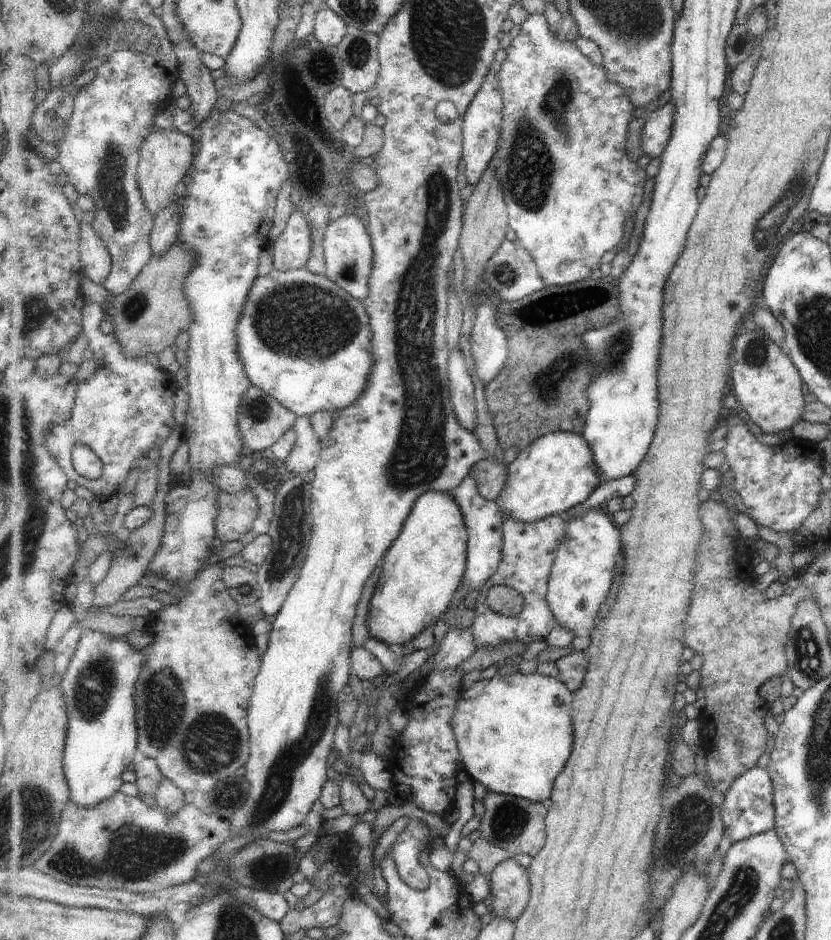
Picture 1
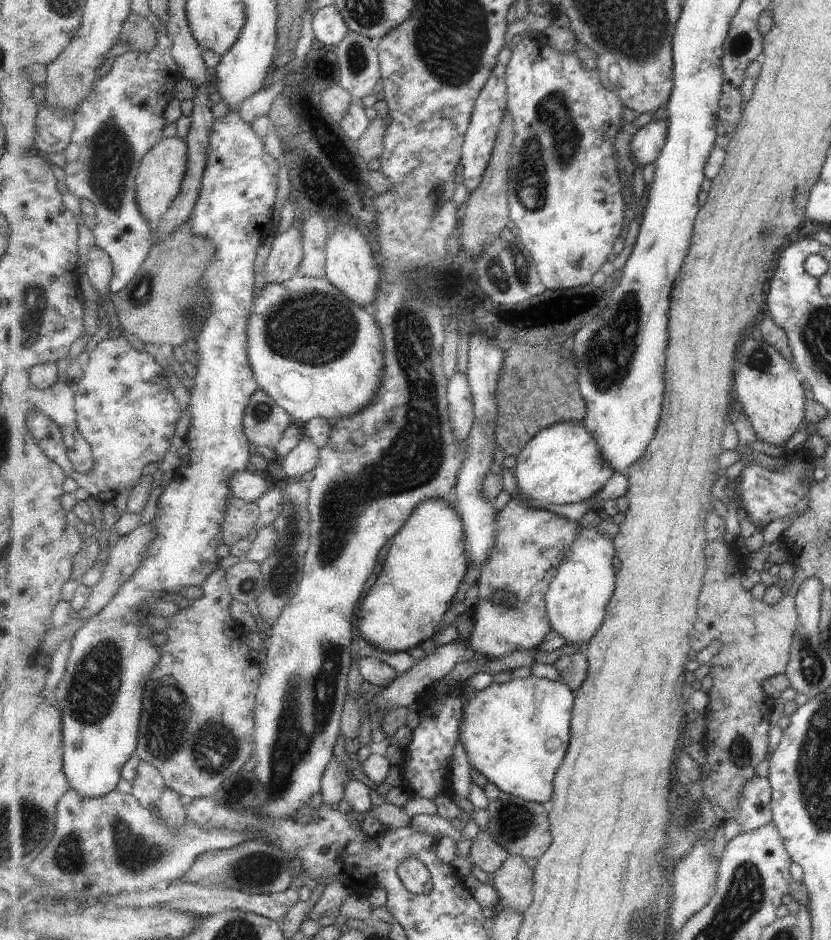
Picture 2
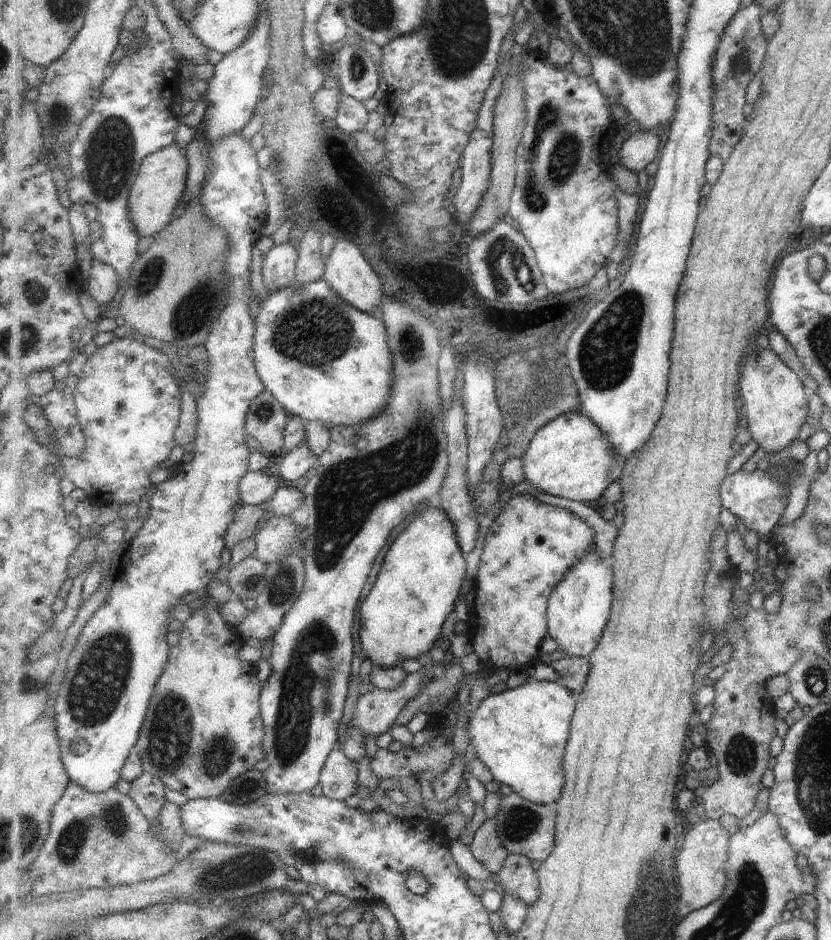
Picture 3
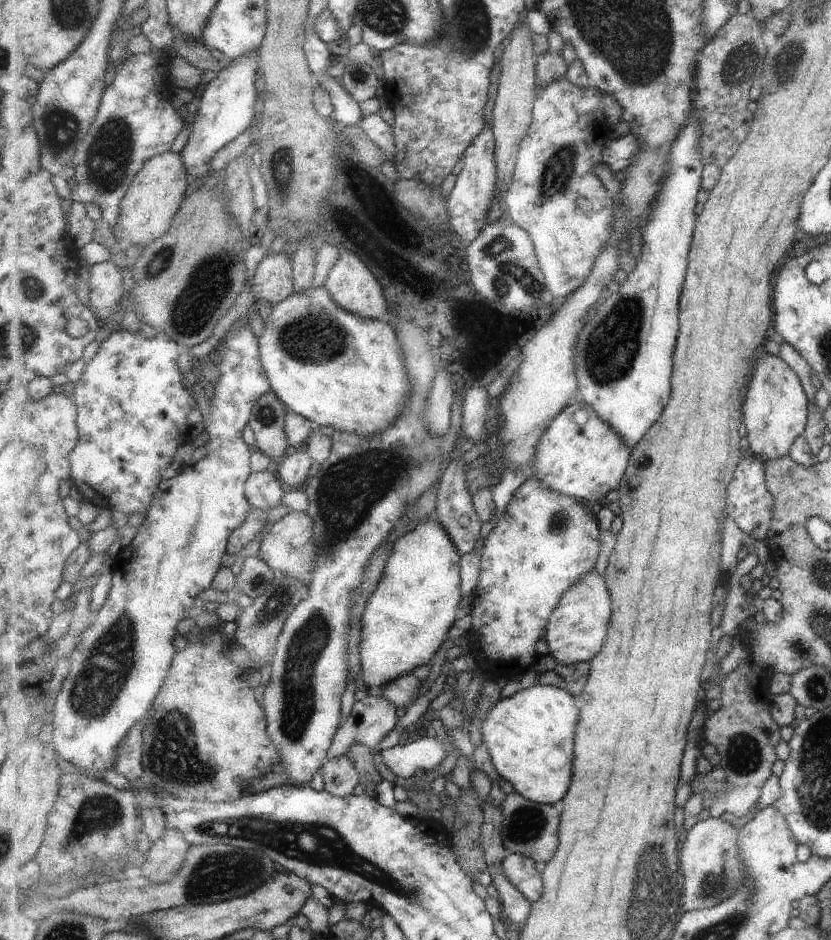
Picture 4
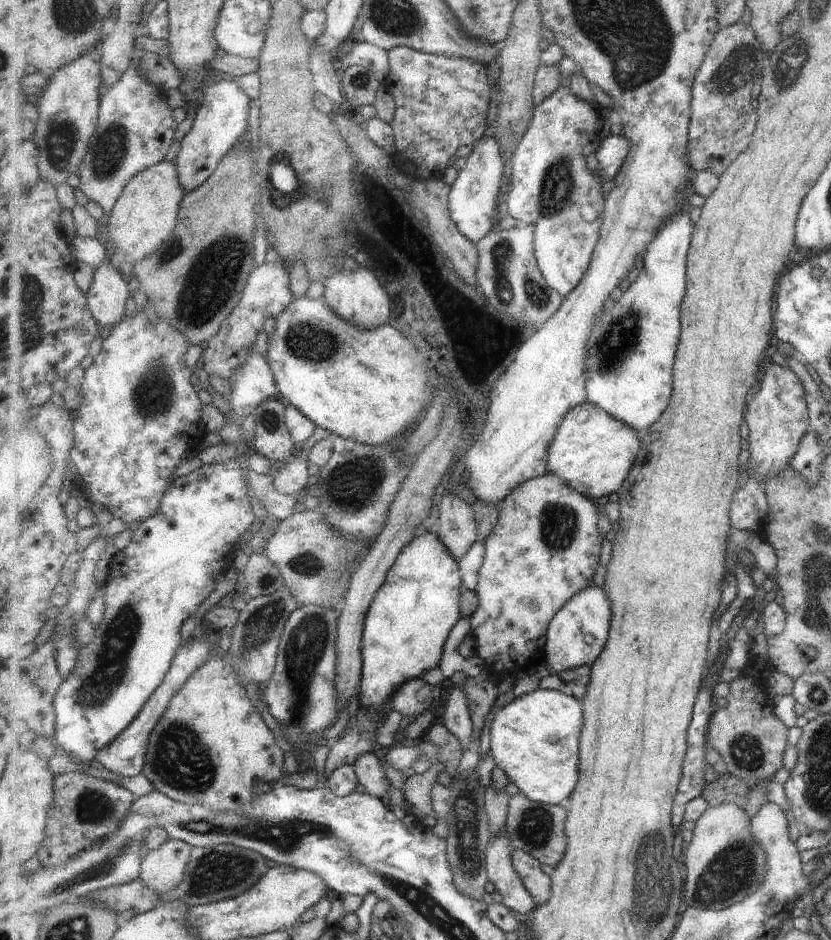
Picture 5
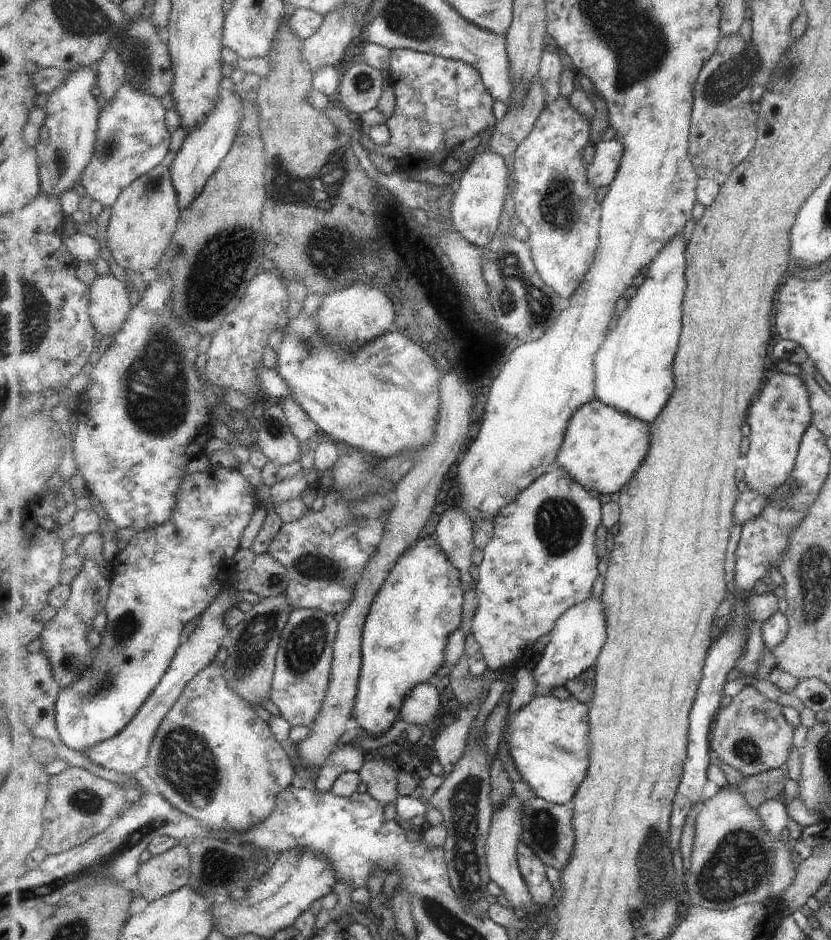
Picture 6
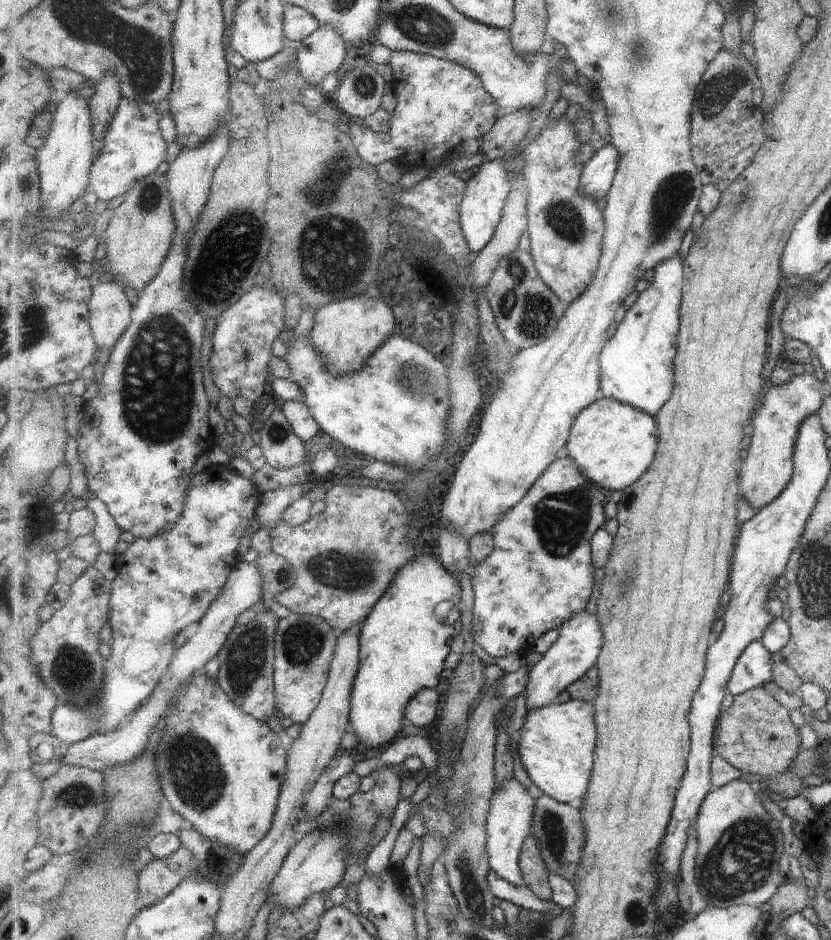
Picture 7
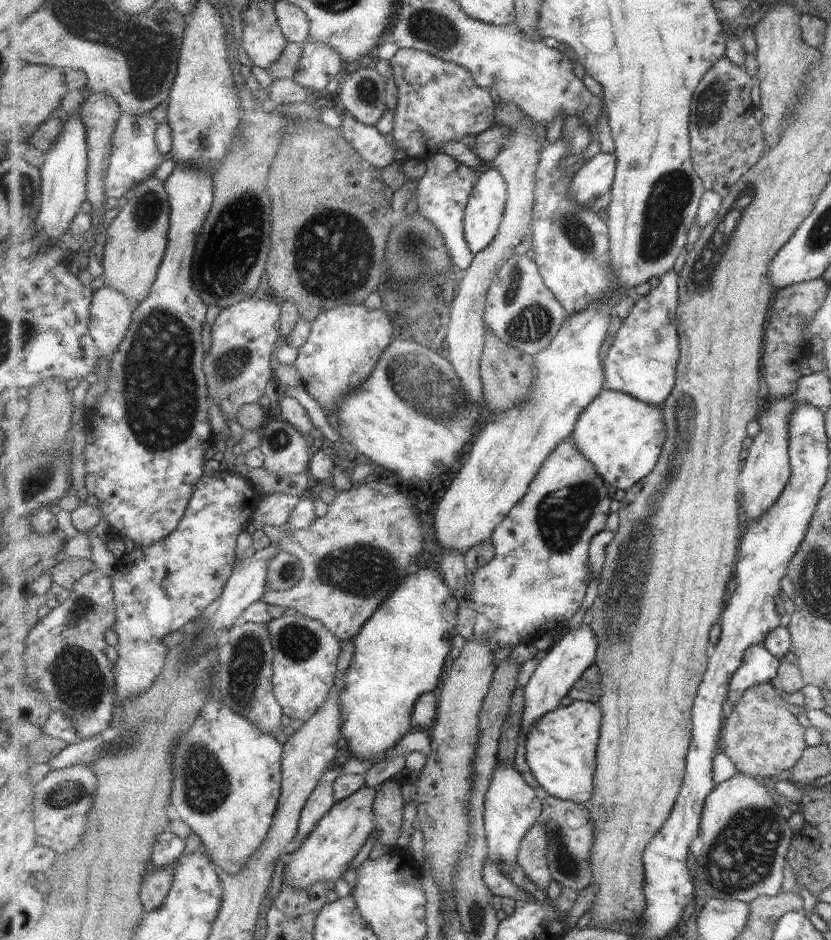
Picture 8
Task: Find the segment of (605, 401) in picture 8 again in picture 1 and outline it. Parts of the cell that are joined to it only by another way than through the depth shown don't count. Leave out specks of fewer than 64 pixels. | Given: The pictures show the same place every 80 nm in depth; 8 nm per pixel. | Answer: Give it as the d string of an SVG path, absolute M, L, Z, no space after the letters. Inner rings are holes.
M559 431L541 436L507 467L506 488L498 502L507 516L526 523L561 514L585 502L602 483L594 452L580 433Z

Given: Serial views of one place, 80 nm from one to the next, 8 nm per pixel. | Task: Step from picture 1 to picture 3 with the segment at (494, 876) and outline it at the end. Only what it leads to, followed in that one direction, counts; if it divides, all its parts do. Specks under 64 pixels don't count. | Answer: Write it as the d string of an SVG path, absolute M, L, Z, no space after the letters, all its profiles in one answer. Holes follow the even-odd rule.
M510 854L499 875L494 877L504 895L519 898L528 908L541 896L537 871L531 864L533 861L527 856Z

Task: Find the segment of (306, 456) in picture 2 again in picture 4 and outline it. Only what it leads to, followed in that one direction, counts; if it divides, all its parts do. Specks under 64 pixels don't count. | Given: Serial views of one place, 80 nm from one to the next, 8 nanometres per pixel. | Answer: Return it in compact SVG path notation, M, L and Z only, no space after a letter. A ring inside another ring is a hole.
M300 447L298 451L289 456L285 456L280 462L279 480L284 487L298 489L302 488L305 480L310 479L309 472L316 463L305 451L305 447Z

